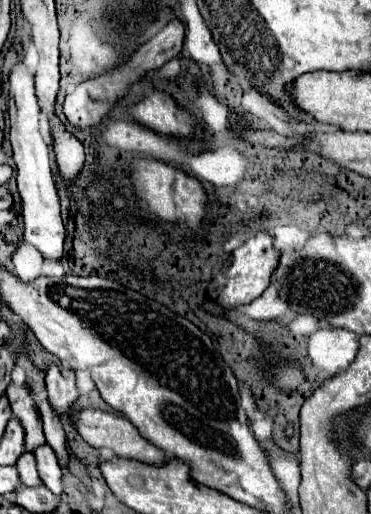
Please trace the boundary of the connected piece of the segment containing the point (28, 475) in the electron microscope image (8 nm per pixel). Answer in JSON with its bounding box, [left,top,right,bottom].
[17,452,41,486]

